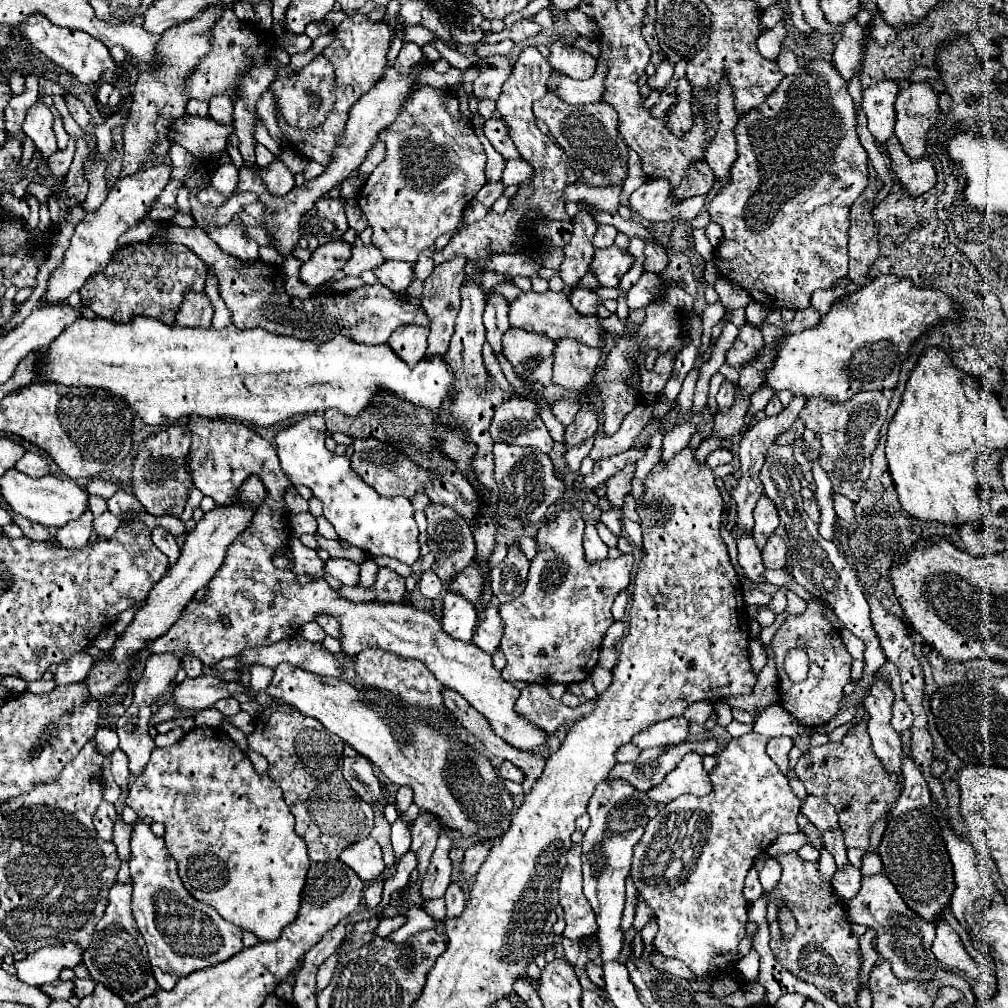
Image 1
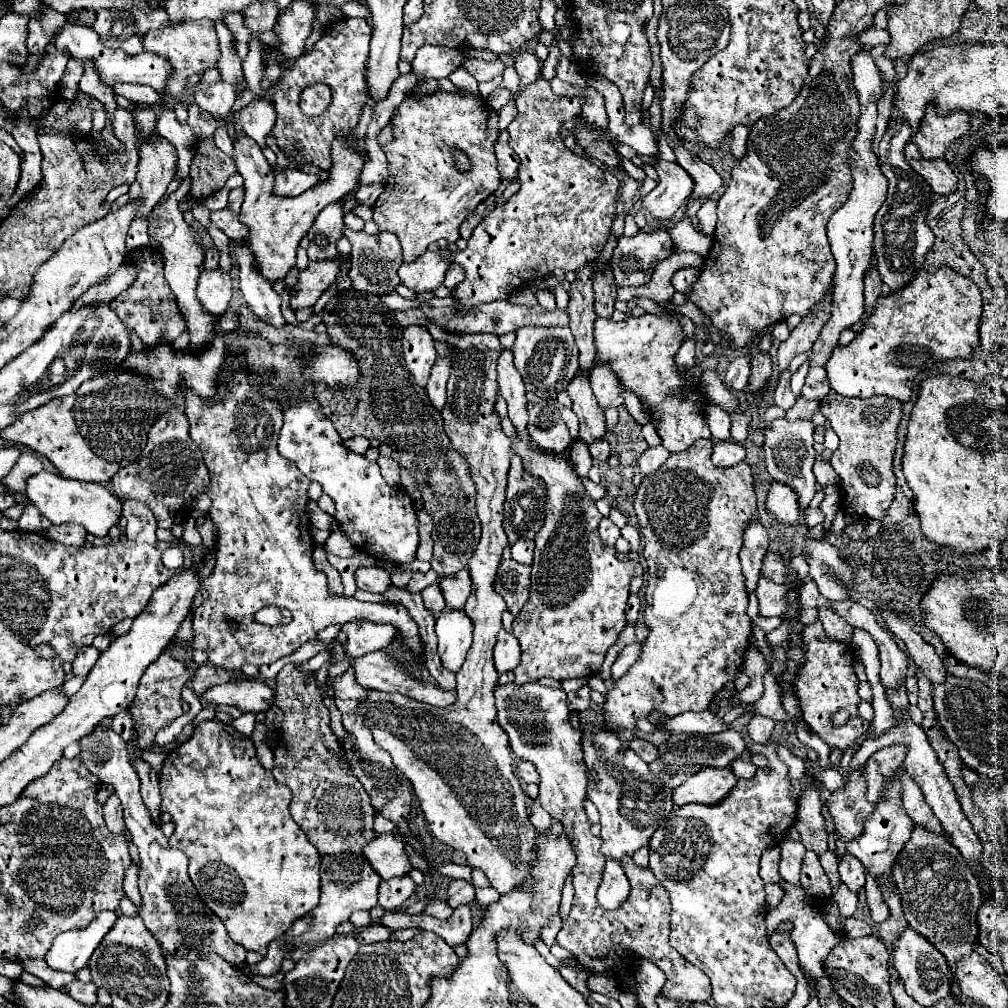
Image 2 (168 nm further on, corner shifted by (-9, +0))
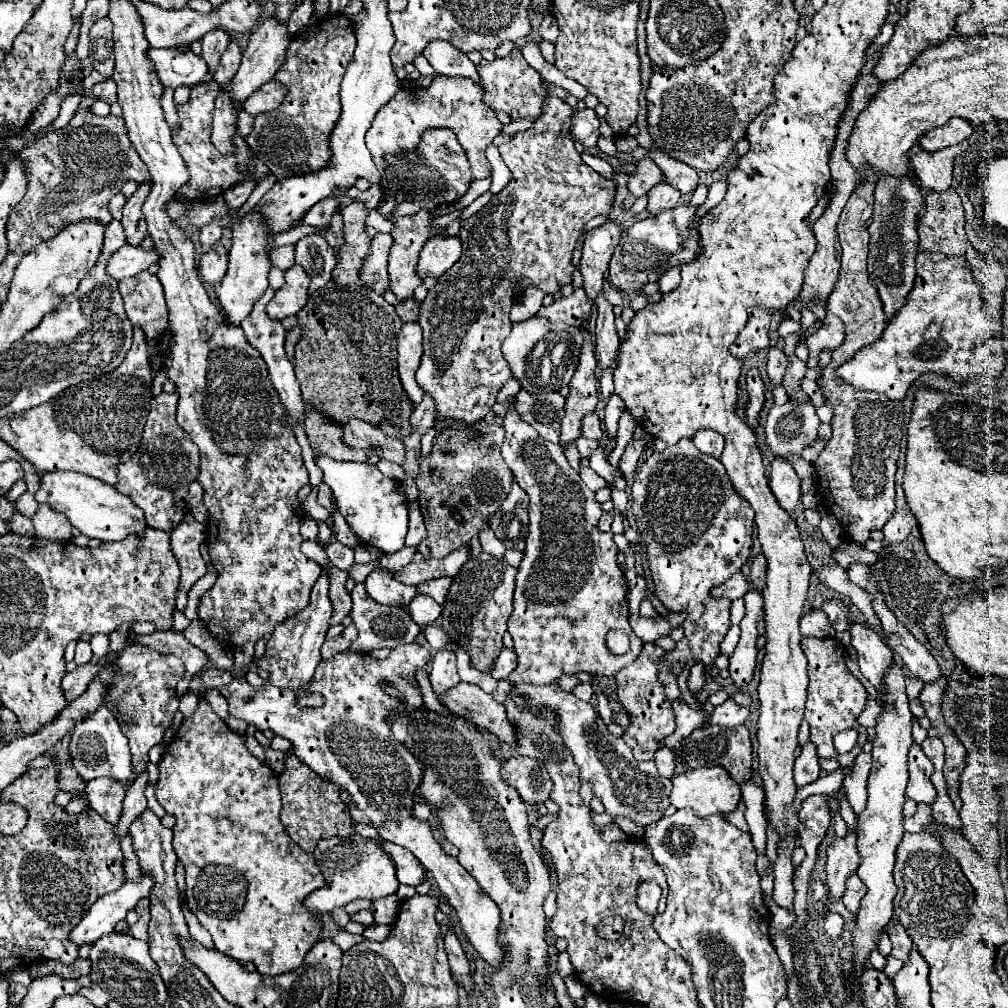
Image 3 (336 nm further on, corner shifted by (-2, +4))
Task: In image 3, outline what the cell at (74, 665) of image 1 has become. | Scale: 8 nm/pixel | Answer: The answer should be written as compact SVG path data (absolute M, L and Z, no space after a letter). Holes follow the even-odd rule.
M78 641L78 645L76 645L76 657L74 657L76 665L84 665L84 663L88 663L90 659L92 659L90 643L86 643L86 641Z

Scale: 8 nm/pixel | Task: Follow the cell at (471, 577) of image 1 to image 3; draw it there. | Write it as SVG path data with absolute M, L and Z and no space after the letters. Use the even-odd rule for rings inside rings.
M440 577L440 579L432 579L428 583L420 583L416 585L416 591L422 593L422 595L428 595L432 597L434 601L438 601L440 605L444 603L446 599L446 593L448 593L448 587L450 587L450 577Z

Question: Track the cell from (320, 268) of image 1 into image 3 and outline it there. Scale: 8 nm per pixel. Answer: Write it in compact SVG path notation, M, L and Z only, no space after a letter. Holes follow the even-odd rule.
M300 265L286 269L284 279L286 279L284 287L274 293L272 301L266 307L268 317L276 319L276 321L282 321L290 315L296 315L304 307L304 303L308 301L310 277Z

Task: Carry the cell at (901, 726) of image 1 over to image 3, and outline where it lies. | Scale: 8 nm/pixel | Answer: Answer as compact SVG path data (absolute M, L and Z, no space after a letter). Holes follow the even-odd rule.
M860 753L860 757L856 757L856 763L852 767L852 775L848 775L844 779L846 797L856 815L860 815L860 811L864 811L864 807L866 807L866 779L868 779L868 771L871 766L871 754Z

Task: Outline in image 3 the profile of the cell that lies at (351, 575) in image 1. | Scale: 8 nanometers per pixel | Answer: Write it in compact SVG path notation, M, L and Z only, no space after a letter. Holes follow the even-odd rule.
M388 571L370 573L366 579L366 589L376 603L388 607L406 607L416 595L416 587L398 583Z

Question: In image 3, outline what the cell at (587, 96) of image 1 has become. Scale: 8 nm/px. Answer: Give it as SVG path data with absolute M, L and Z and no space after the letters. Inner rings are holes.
M582 109L582 111L574 113L570 133L574 139L582 141L582 145L586 149L590 149L590 147L596 147L596 141L600 137L598 127L600 127L600 121L598 121L594 109Z

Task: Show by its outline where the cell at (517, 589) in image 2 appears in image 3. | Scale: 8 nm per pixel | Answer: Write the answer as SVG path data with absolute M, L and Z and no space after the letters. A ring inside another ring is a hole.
M480 553L476 559L468 559L466 565L452 577L446 603L442 605L440 625L442 631L470 655L470 665L478 671L490 673L496 655L502 651L502 635L506 633L506 621L512 613L516 569L502 557Z

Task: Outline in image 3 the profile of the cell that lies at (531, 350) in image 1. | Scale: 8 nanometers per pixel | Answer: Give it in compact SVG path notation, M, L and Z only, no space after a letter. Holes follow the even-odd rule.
M532 317L522 323L514 323L510 335L502 343L504 359L512 367L512 375L522 383L526 391L560 391L564 385L570 383L580 347L584 345L584 335L580 335L578 327L566 323L552 323L544 317Z

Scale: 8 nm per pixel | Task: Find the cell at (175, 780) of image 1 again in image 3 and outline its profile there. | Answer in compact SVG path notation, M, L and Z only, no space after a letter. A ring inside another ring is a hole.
M200 699L194 715L184 717L178 733L174 735L172 743L164 749L162 761L158 763L160 769L160 777L156 783L156 801L166 809L166 813L176 817L176 825L174 825L174 851L178 855L178 859L184 863L186 867L186 899L188 899L188 909L198 917L200 925L204 929L208 929L208 933L212 935L214 947L224 953L230 955L242 963L250 961L256 965L258 973L262 975L282 975L288 973L296 967L302 965L304 955L316 945L316 941L322 935L322 917L320 915L312 915L312 911L308 911L304 907L304 899L324 887L324 875L322 871L316 867L316 861L312 857L312 853L296 847L296 843L292 843L292 839L288 839L288 833L284 831L282 823L280 823L280 789L278 789L278 775L262 761L258 761L244 745L244 737L234 733L210 707L210 703L206 699Z

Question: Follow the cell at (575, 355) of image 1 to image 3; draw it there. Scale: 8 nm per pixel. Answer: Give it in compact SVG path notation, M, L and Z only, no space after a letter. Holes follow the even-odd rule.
M588 413L584 417L584 423L582 423L582 435L588 437L588 439L594 439L594 441L602 441L604 433L600 429L600 419L596 413Z

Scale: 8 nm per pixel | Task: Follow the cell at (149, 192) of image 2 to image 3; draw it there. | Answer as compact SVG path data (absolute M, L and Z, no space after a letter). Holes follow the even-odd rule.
M144 183L138 187L138 191L126 201L124 209L122 209L122 227L126 233L126 243L128 245L140 245L142 239L146 237L146 221L144 221L144 213L142 213L142 205L144 199L150 191L150 183Z

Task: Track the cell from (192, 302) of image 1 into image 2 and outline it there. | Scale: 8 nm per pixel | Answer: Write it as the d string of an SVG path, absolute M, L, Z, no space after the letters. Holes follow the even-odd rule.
M219 269L201 273L197 285L197 299L209 315L223 315L231 299L231 277L227 273L221 273Z

